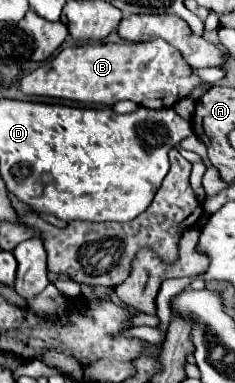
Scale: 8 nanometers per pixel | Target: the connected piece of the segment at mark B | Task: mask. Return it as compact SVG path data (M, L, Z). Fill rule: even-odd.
M156 39L146 43L100 43L62 49L52 61L24 75L20 79L20 91L24 95L44 95L80 103L102 103L110 107L118 101L130 99L142 107L162 109L174 107L200 83L204 81L192 73L180 51L176 51L164 39Z

